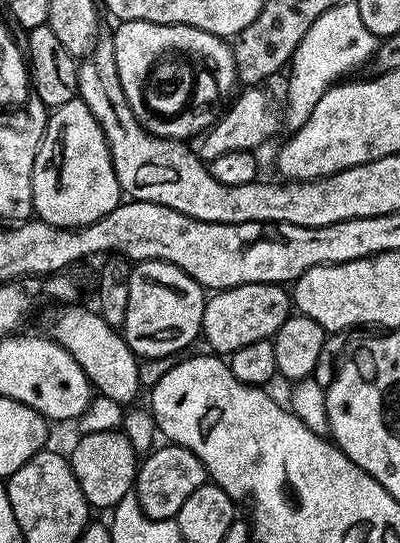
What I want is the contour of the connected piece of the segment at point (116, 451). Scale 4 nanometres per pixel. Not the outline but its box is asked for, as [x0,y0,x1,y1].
[71,430,139,509]

